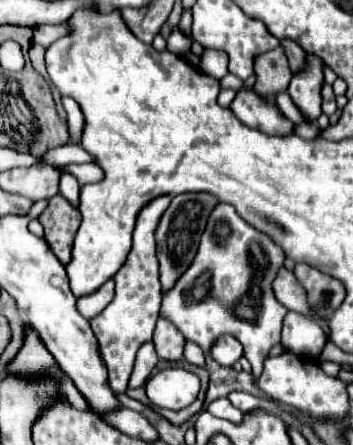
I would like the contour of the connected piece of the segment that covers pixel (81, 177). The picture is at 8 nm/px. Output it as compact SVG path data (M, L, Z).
M83 163L83 165L65 165L61 167L61 171L69 171L77 177L79 185L85 185L85 183L99 183L103 181L103 169L95 163Z

